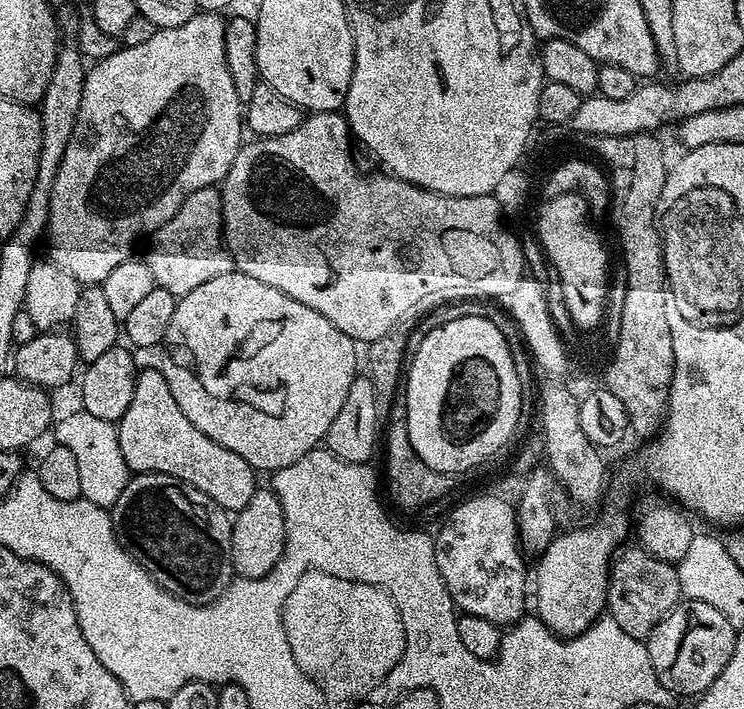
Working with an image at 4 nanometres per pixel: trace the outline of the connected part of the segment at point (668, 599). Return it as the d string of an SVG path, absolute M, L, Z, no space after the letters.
M626 548L612 561L606 612L611 620L622 626L622 630L626 630L630 638L647 641L654 626L658 626L658 622L662 622L662 618L670 615L676 605L681 603L679 574L673 565L664 564L644 548Z

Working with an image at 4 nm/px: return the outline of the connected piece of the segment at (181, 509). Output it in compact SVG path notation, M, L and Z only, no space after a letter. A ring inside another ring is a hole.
M142 472L129 479L126 490L118 494L118 502L110 509L112 532L116 541L127 550L144 569L154 576L167 592L172 592L188 604L209 604L228 588L234 579L232 570L233 517L214 498L202 494L198 486L170 478L170 474Z

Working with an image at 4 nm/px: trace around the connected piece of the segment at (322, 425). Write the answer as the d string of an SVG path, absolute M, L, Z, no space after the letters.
M234 270L230 274L222 274L222 278L213 278L198 286L198 290L190 290L190 294L179 297L174 310L174 318L170 318L170 327L164 335L164 343L159 349L160 361L158 367L166 378L166 386L170 386L170 394L174 394L174 402L178 402L182 414L206 434L218 446L226 446L226 450L234 450L238 458L246 458L248 465L261 473L271 474L277 472L282 466L290 466L290 462L298 462L302 454L306 454L312 448L317 447L327 437L330 430L330 422L338 418L338 410L342 410L342 402L346 402L346 393L356 381L358 369L356 369L357 341L351 340L334 322L322 318L318 310L310 310L310 306L302 306L302 302L294 302L282 290L274 290L274 286L266 286L266 282L258 282L258 278L250 278L250 274Z

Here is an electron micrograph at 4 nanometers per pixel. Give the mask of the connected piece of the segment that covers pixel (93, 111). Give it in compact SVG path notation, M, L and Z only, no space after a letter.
M198 11L195 16L190 18L188 22L182 26L176 26L174 29L157 28L154 38L149 38L148 41L140 43L138 46L130 46L129 48L120 46L117 47L117 52L112 52L105 55L103 58L95 61L87 69L84 78L84 89L82 90L82 104L78 106L78 116L76 118L76 125L74 126L74 134L70 138L70 142L66 146L66 152L62 154L62 160L58 166L58 172L54 178L54 186L50 194L50 208L48 210L48 226L46 229L46 241L48 240L48 252L53 264L60 264L67 272L74 274L74 278L79 280L81 285L84 286L100 286L116 266L123 264L124 260L129 259L133 255L132 247L136 244L136 239L139 236L147 237L149 234L158 231L158 229L165 224L170 218L174 218L174 214L178 210L178 206L182 206L184 199L190 194L194 194L194 190L202 190L209 186L216 186L223 181L227 176L230 166L234 166L234 158L238 154L242 137L240 137L240 128L242 132L242 105L238 94L234 91L234 78L230 78L230 70L226 66L226 42L224 41L224 25L226 23L225 17L218 12L202 12Z

